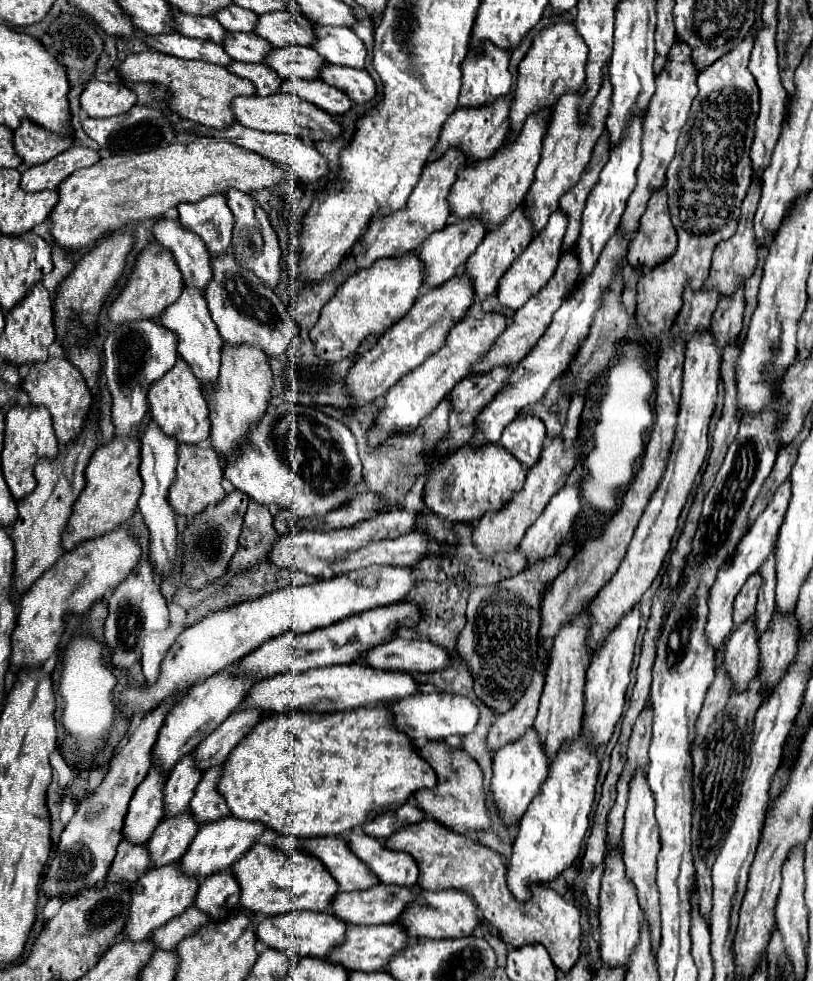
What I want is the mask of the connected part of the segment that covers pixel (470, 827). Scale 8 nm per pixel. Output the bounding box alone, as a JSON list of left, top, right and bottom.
[413,742,489,834]

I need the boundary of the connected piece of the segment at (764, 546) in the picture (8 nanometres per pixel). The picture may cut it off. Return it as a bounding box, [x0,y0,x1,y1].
[705,482,791,652]

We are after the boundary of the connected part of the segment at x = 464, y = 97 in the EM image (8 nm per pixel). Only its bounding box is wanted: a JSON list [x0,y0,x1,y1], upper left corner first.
[459,44,513,108]

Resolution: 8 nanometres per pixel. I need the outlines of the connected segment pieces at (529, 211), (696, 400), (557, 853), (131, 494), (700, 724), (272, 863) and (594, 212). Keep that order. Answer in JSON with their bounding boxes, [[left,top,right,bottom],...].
[[525,74,611,236],[589,332,721,654],[507,736,599,900],[61,436,143,552],[697,666,733,744],[229,844,339,916],[575,118,643,280]]

